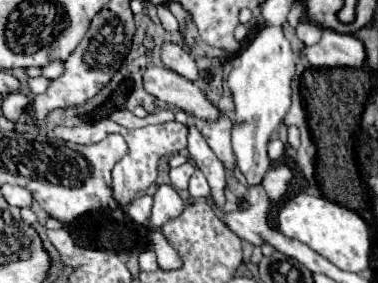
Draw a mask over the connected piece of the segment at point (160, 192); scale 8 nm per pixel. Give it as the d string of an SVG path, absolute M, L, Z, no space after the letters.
M159 185L155 191L155 203L149 225L163 227L169 219L179 217L183 211L185 211L185 199L177 193L177 189L173 185Z

